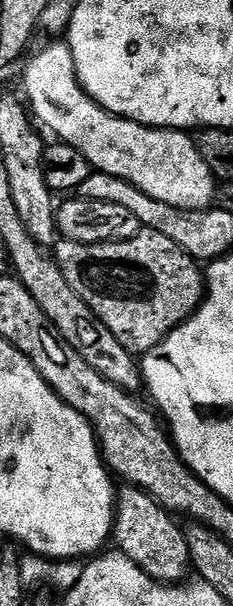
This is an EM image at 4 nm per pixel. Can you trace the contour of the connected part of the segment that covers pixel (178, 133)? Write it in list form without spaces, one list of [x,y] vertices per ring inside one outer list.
[[[66,42],[48,43],[51,44],[41,48],[28,61],[27,68],[23,71],[23,87],[27,90],[26,102],[29,104],[30,114],[40,124],[43,122],[55,134],[54,138],[58,142],[67,143],[73,149],[77,149],[77,153],[84,155],[95,171],[104,171],[106,175],[121,177],[137,189],[141,189],[141,193],[149,193],[149,197],[165,201],[165,205],[202,211],[203,208],[216,202],[215,174],[211,172],[209,165],[205,165],[205,161],[201,161],[201,153],[197,153],[195,140],[186,130],[143,127],[132,119],[121,119],[118,115],[107,111],[101,104],[91,99],[79,84],[79,78],[75,75],[75,64],[71,62],[71,49]]]

